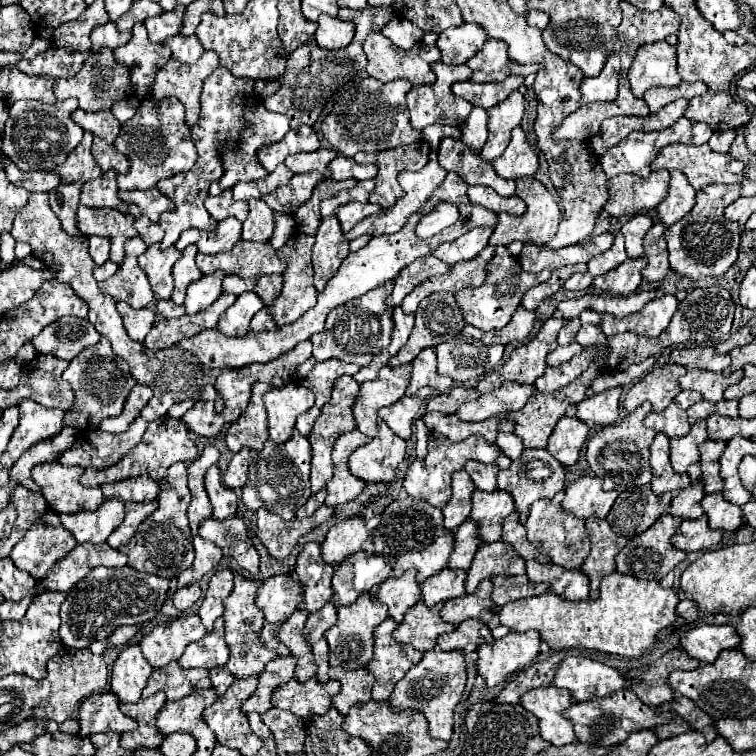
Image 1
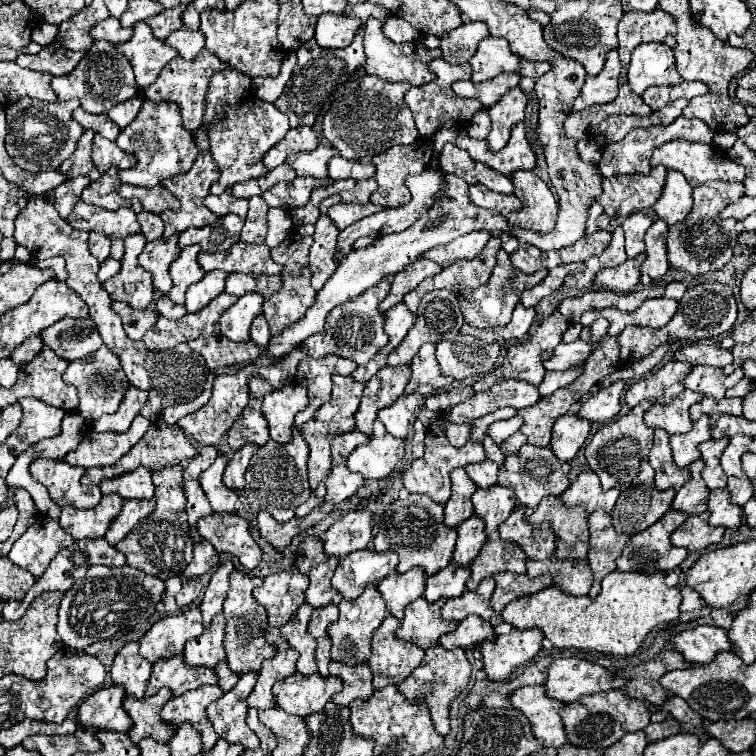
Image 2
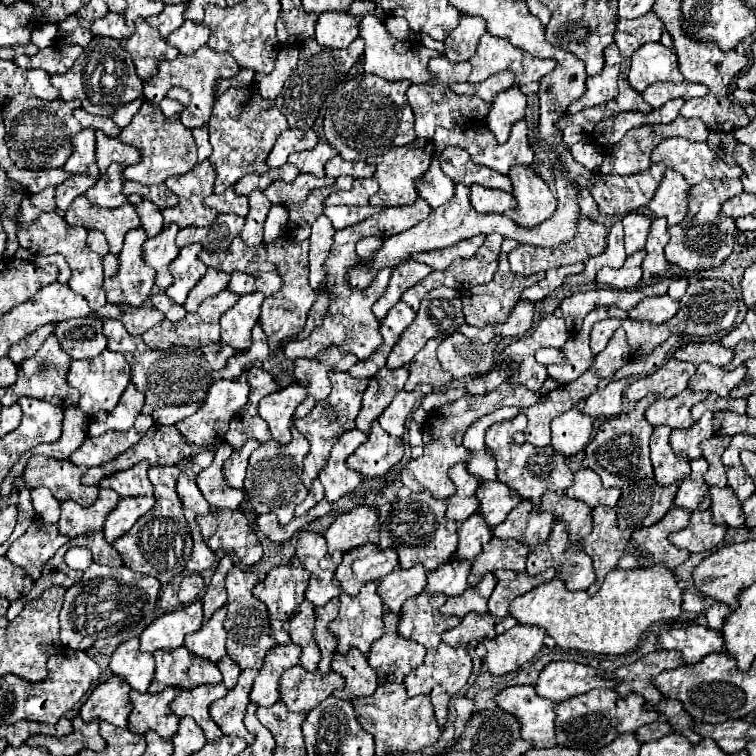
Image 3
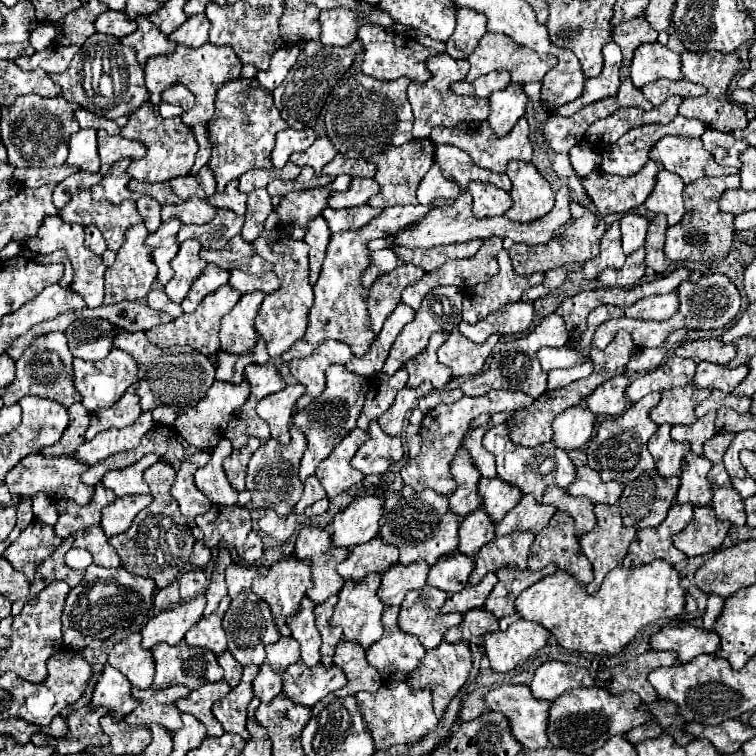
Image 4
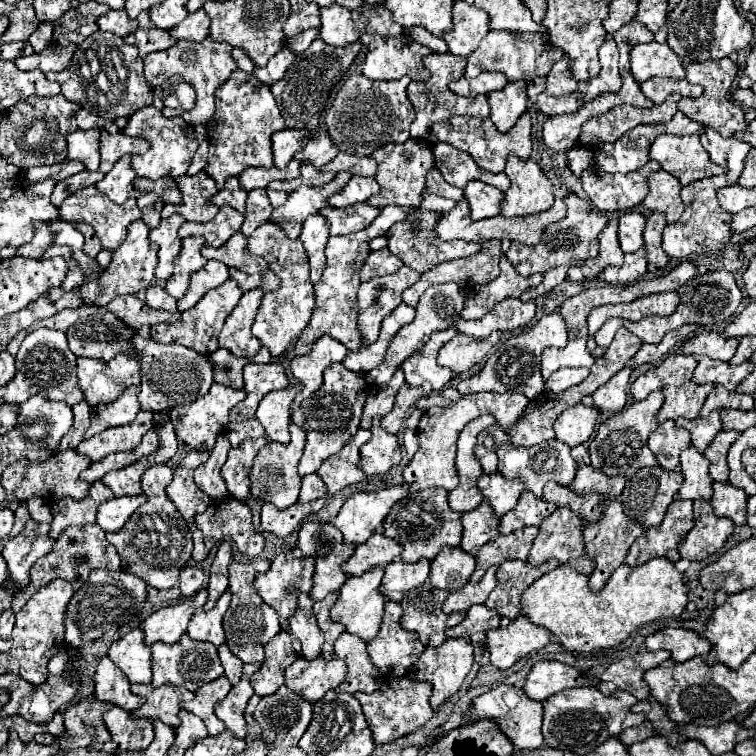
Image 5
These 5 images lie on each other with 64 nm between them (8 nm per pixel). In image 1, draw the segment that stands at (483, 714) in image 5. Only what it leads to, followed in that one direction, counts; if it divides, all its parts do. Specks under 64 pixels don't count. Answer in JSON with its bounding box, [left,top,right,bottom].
[520,686,576,746]

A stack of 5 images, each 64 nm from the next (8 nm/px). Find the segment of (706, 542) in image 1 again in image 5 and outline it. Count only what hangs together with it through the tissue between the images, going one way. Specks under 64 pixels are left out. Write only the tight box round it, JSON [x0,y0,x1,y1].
[680,500,734,560]

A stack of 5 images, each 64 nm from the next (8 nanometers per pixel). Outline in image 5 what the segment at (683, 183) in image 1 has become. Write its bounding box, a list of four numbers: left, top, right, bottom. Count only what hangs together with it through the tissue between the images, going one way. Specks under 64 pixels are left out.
[646,170,684,224]

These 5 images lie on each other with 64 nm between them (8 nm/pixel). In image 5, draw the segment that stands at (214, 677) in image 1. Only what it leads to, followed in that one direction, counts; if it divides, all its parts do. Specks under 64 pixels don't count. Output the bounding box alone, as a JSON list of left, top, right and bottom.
[218,644,244,684]

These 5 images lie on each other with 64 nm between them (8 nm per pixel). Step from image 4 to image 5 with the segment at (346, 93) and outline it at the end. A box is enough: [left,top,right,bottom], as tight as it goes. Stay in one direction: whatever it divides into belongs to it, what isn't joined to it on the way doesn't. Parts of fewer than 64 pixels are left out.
[326,74,414,156]

